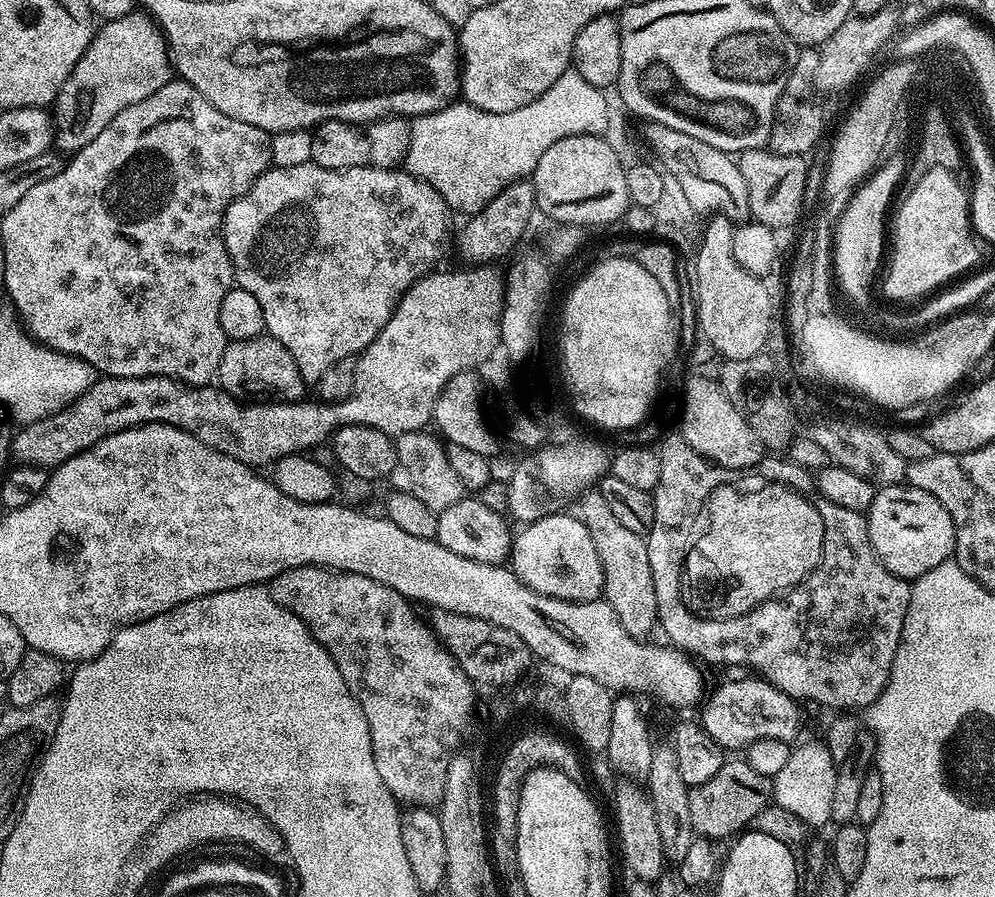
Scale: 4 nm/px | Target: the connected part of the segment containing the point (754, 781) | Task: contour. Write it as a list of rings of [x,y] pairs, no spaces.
[[[728,758],[718,770],[718,774],[710,778],[710,782],[702,782],[702,786],[689,788],[689,798],[695,835],[713,842],[721,842],[720,840],[724,839],[727,841],[743,833],[751,825],[748,823],[755,816],[762,815],[767,804],[773,803],[773,781],[758,774],[758,770],[749,766],[747,759]]]

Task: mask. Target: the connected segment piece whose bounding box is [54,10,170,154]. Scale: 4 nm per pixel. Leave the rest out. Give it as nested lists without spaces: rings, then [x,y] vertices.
[[[133,10],[117,20],[103,21],[55,98],[55,147],[61,153],[80,152],[90,146],[90,142],[94,142],[94,138],[98,138],[98,134],[102,134],[102,130],[106,130],[126,106],[150,98],[150,94],[166,86],[169,79],[170,61],[164,36],[143,11]]]

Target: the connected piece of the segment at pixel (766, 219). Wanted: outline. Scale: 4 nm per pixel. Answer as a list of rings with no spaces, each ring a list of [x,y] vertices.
[[[767,147],[741,152],[738,163],[742,172],[742,182],[746,182],[746,198],[751,219],[765,224],[773,230],[783,230],[791,215],[804,212],[804,191],[809,191],[810,175],[804,156],[783,156]]]

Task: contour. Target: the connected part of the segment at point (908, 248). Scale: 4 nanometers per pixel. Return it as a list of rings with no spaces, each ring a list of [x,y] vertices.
[[[932,168],[908,190],[908,197],[901,202],[896,220],[894,216],[894,223],[890,228],[893,238],[892,260],[889,261],[888,273],[882,278],[884,296],[892,300],[912,300],[915,296],[927,297],[935,293],[940,288],[939,284],[947,285],[960,278],[960,268],[965,268],[968,260],[974,258],[974,246],[968,244],[966,218],[962,214],[966,210],[964,196],[960,196],[960,188],[952,184],[952,176],[948,176],[948,172],[935,172]]]

